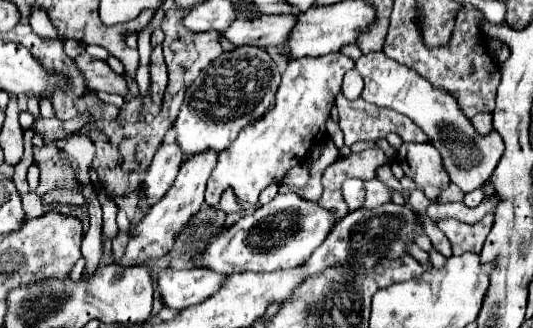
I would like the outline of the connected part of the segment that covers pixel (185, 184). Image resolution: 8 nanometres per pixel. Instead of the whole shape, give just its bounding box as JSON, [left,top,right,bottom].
[118,149,218,265]

